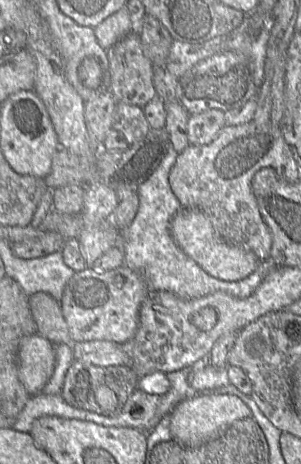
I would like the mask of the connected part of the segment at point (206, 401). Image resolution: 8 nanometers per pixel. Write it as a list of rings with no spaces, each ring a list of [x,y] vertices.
[[[199,394],[181,401],[170,414],[170,432],[179,444],[196,448],[221,436],[234,422],[251,417],[251,410],[238,396]]]

